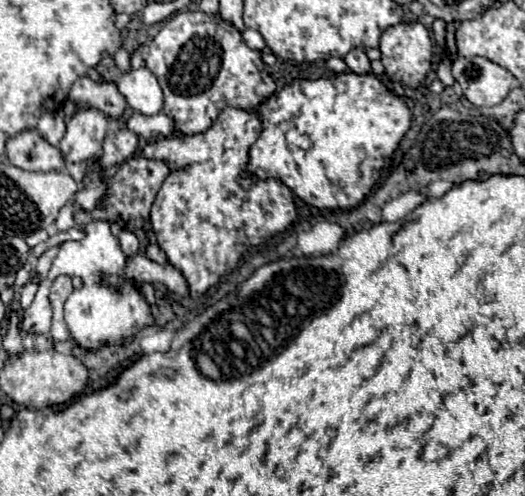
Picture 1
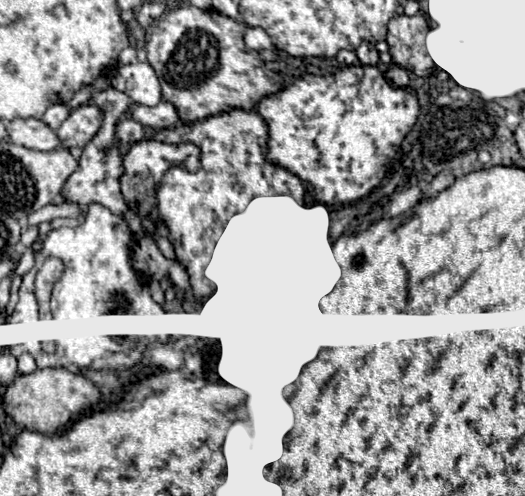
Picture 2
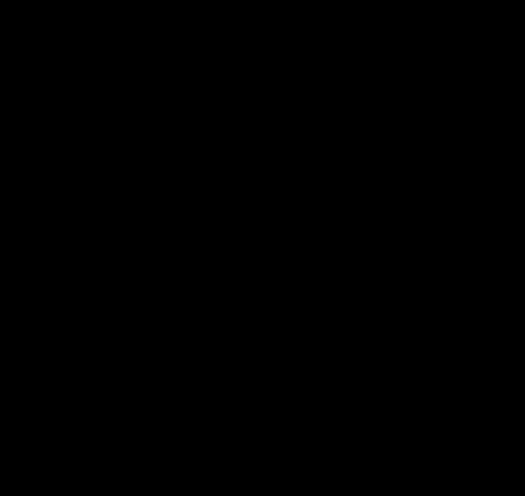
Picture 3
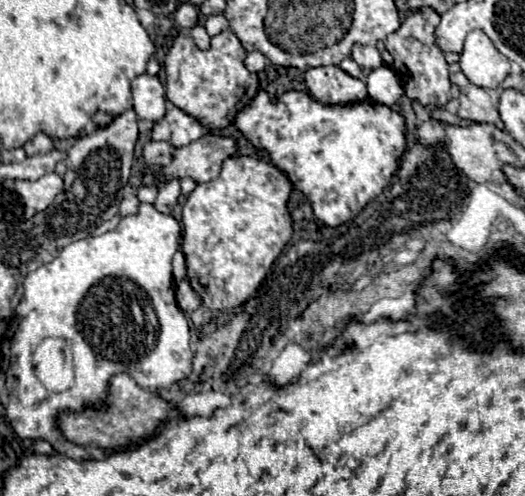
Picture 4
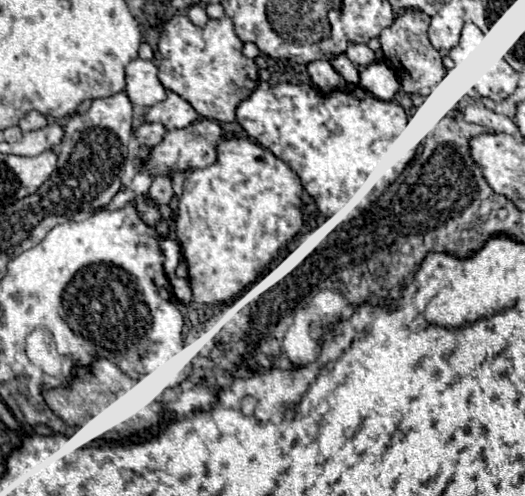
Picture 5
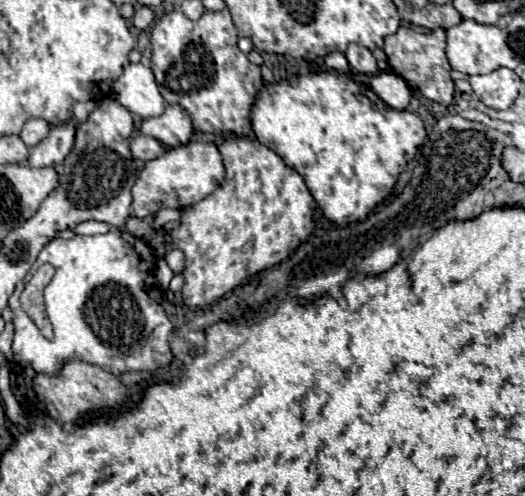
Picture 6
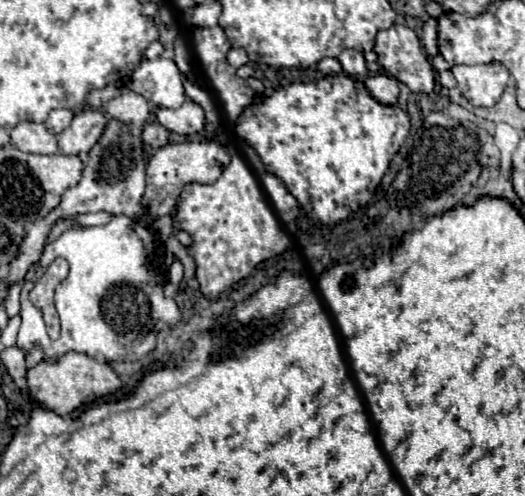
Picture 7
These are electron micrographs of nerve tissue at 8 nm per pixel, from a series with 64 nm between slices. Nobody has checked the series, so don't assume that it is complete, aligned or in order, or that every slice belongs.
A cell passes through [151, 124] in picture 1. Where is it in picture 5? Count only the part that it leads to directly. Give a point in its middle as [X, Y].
[176, 113]

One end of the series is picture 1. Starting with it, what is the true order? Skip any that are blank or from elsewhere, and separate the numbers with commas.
1, 2, 7, 6, 5, 4

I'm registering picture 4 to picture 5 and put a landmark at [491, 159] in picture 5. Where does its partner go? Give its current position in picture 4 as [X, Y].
[482, 156]

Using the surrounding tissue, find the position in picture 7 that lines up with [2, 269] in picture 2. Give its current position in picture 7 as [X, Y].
[12, 275]

